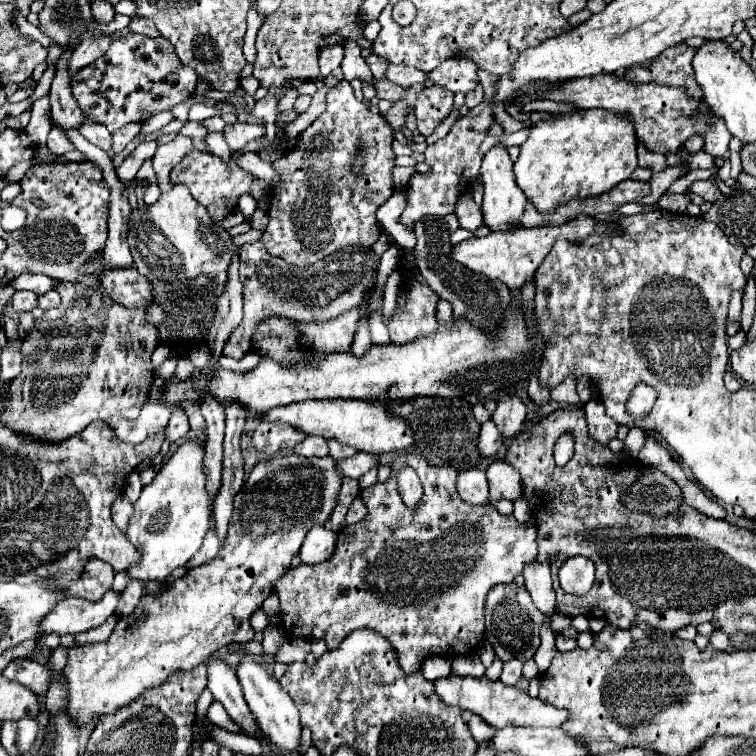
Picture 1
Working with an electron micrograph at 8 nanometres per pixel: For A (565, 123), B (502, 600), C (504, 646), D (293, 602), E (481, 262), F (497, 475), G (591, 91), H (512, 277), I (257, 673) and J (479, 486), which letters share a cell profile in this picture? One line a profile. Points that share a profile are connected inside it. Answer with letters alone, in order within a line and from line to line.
A
B C
D
E H
F
G
I
J

